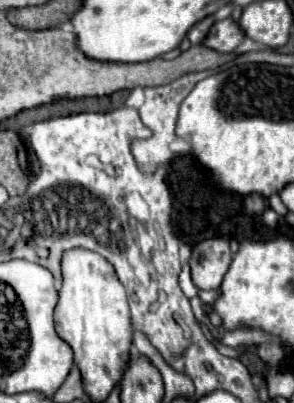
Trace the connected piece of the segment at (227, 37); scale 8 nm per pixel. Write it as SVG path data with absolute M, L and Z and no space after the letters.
M226 18L212 26L208 38L204 40L204 46L212 48L216 52L234 52L242 44L244 38L246 36L244 36L242 28L238 26L238 22L232 18Z

